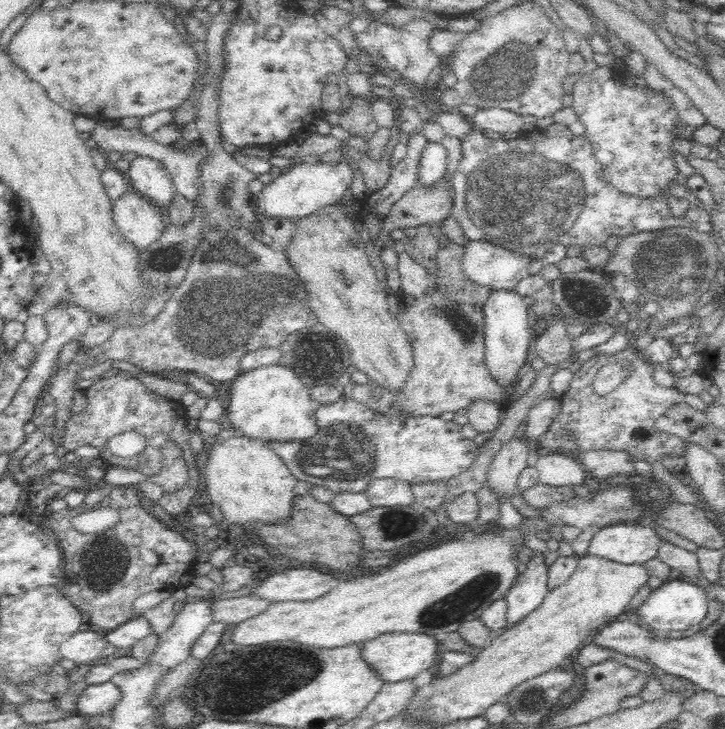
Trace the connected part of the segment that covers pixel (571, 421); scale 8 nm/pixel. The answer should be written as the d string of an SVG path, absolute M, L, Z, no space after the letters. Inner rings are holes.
M628 346L615 355L595 355L582 362L581 368L573 373L570 387L560 397L560 412L557 418L538 441L537 449L544 454L572 454L578 449L605 450L614 454L615 451L621 450L649 464L656 460L662 461L662 458L668 455L678 455L683 460L686 442L658 431L655 428L655 420L676 402L685 402L703 413L707 404L698 395L680 393L674 386L659 386L652 375L655 367L648 365L633 346ZM614 361L630 364L628 369L633 374L632 379L621 383L614 391L604 396L596 394L593 391L593 382L597 372Z

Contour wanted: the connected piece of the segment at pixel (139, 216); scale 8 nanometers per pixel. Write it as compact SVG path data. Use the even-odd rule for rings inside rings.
M130 190L113 201L112 218L120 235L138 251L155 244L168 224L160 207Z

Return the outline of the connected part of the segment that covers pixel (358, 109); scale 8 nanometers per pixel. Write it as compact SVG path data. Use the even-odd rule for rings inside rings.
M350 96L351 104L344 110L339 126L352 137L370 139L377 130L370 98Z

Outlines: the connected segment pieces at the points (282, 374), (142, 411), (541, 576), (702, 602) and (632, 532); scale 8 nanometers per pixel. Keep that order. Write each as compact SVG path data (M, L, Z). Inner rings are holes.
M282 365L258 367L252 372L243 372L229 387L230 401L227 412L232 430L249 439L260 440L266 444L270 441L305 441L317 433L315 412L319 405L312 400L309 388L300 381L294 370Z
M121 372L118 376L112 376L112 378L106 378L106 380L102 378L98 382L93 382L86 389L86 404L83 411L72 415L65 422L57 440L63 441L61 452L74 452L79 446L88 444L88 446L96 446L102 453L107 449L106 444L112 436L123 432L136 431L145 438L145 447L142 452L135 454L132 458L123 459L122 463L111 464L110 466L124 466L128 469L140 471L140 473L146 475L146 478L160 472L160 468L162 468L162 446L168 440L173 440L183 447L183 458L185 458L190 476L187 485L174 492L174 508L168 508L165 511L175 516L184 515L190 509L188 506L190 506L192 498L196 496L196 490L198 490L198 497L202 496L202 476L196 473L195 456L189 446L191 432L185 425L185 420L189 414L189 409L180 400L162 398L159 394L148 390L136 378Z
M532 554L532 559L526 564L526 569L519 574L514 586L505 596L507 626L504 629L510 630L542 604L550 592L547 586L548 574L549 567L546 565L544 555Z
M673 576L671 580L653 588L650 596L636 612L641 625L648 629L652 628L652 631L658 634L665 635L672 631L686 630L697 633L701 629L700 623L707 615L708 601L705 588L682 582L680 577Z
M616 523L595 531L587 554L622 565L642 565L657 557L660 540L653 526Z

